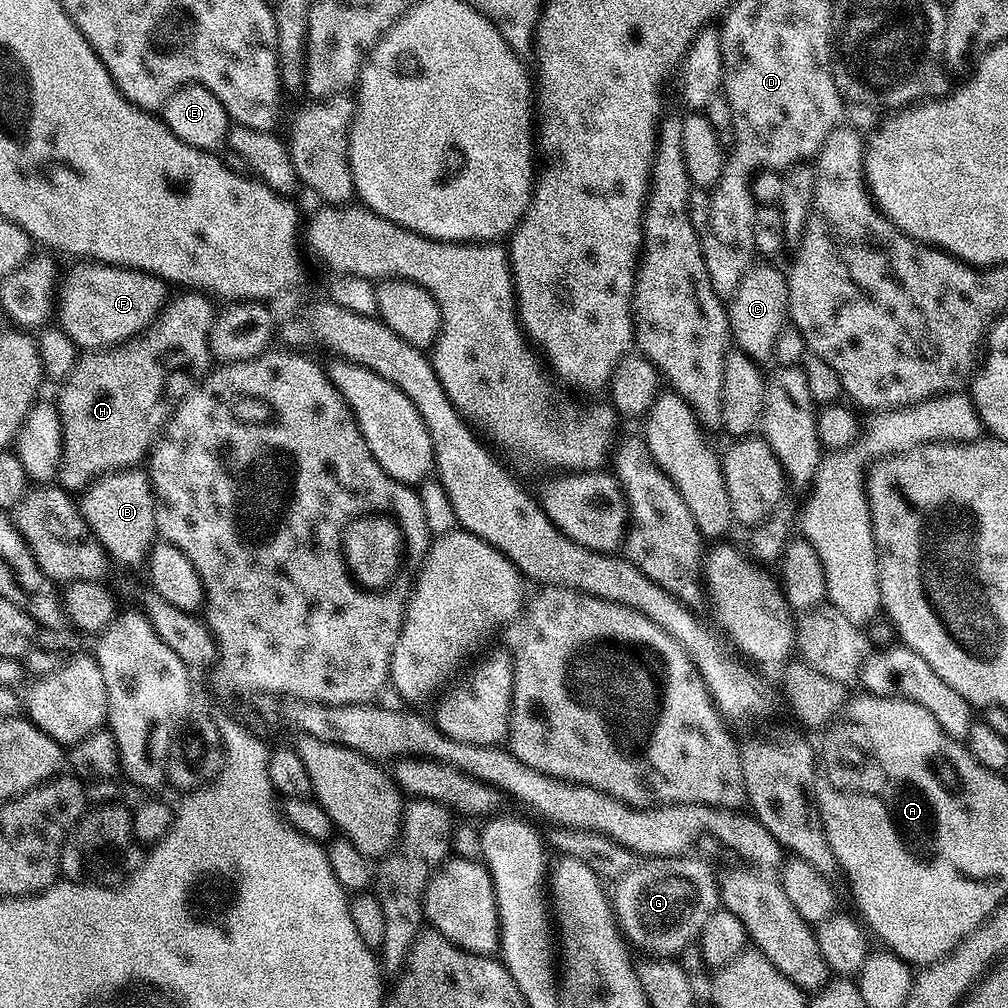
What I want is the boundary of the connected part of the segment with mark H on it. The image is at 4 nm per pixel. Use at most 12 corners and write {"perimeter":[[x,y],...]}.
{"perimeter":[[173,295],[59,385],[58,484],[149,455],[208,375],[217,309]]}

